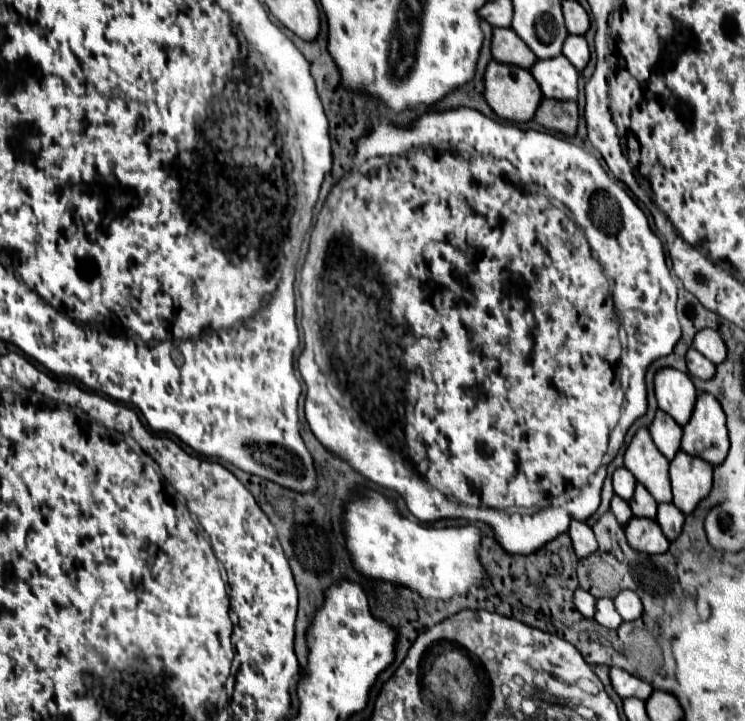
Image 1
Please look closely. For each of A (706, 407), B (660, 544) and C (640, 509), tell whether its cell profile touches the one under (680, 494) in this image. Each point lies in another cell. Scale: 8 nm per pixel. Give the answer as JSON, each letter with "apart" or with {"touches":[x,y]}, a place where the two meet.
{"A":{"touches":[697,456]},"B":"apart","C":"apart"}

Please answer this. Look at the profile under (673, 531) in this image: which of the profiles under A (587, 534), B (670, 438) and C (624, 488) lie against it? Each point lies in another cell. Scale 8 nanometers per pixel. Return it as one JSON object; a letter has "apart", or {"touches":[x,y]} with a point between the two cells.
{"A":"apart","B":"apart","C":"apart"}

